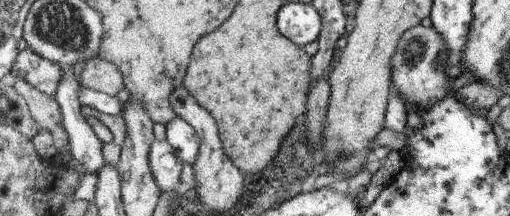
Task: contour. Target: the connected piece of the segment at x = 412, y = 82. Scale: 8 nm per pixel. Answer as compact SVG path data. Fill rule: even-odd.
M421 23L418 26L408 29L406 33L400 38L398 50L394 54L393 64L393 89L398 91L401 99L406 103L412 102L417 106L417 113L420 114L420 109L428 109L435 105L437 101L441 101L449 92L449 89L461 89L464 86L464 76L460 75L460 82L449 82L447 75L447 46L442 38L442 35L434 27L426 27Z

